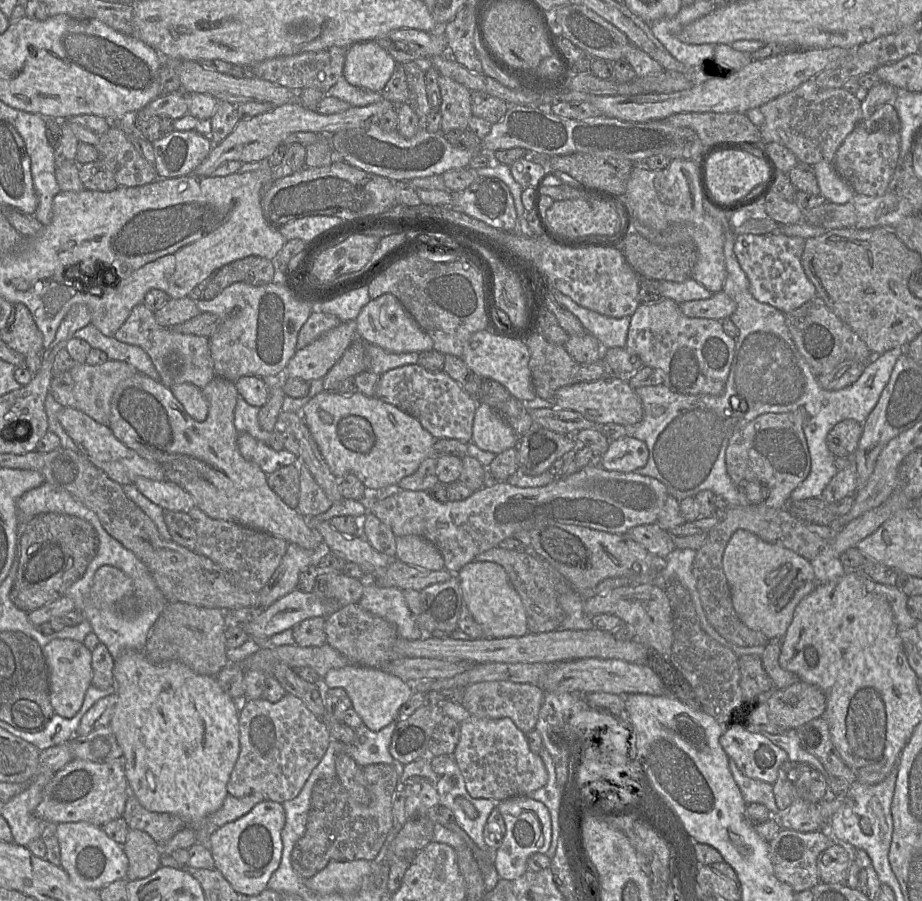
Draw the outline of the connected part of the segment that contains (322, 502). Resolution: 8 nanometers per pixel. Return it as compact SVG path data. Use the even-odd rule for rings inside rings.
M299 461L300 494L297 511L304 517L313 517L322 514L332 506L325 492L317 484L307 466Z

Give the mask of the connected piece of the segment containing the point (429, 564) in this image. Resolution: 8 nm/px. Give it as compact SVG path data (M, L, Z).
M405 535L397 538L396 558L416 568L443 570L444 558L437 547L418 535Z

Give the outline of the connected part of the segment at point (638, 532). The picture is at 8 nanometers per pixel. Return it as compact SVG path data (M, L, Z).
M656 523L636 526L627 534L649 553L664 559L675 549L672 535Z

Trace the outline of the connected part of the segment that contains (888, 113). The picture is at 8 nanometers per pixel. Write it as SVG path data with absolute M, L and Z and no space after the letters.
M891 103L884 104L868 119L860 120L838 148L833 166L855 194L882 196L889 190L889 182L898 165L900 120Z

